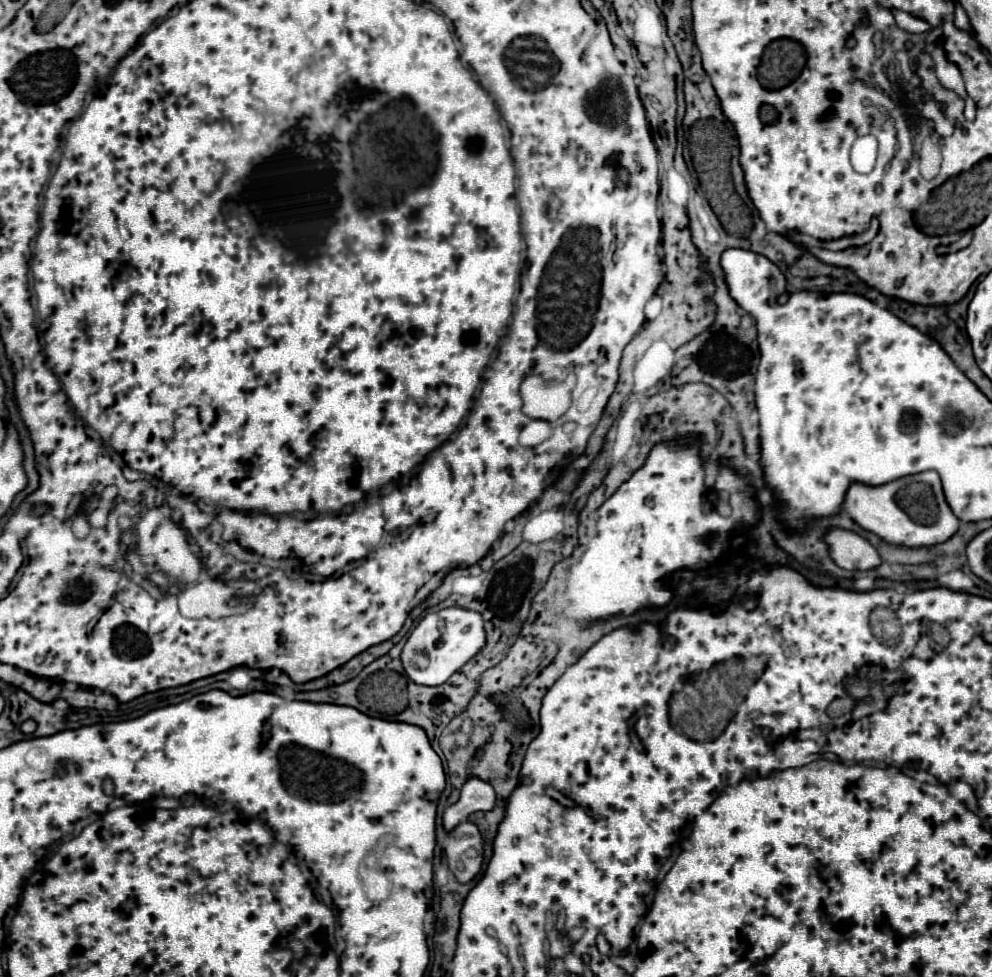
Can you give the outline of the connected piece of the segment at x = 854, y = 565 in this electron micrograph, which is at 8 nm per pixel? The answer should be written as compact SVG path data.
M832 529L826 535L830 557L834 563L848 571L870 571L876 569L882 559L878 551L860 535L844 529Z

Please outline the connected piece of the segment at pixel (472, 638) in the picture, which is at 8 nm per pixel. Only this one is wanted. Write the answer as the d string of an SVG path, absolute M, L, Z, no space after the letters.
M450 607L436 613L428 613L410 633L400 661L404 673L416 685L442 685L456 673L466 661L470 661L486 643L486 631L482 623L482 615L462 607Z

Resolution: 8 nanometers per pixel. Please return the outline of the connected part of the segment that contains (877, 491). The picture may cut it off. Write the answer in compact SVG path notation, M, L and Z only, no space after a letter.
M924 471L910 477L896 479L880 487L854 483L848 489L844 511L866 531L878 535L886 543L902 547L932 547L948 541L960 527L958 517L948 507L940 477L936 471Z

